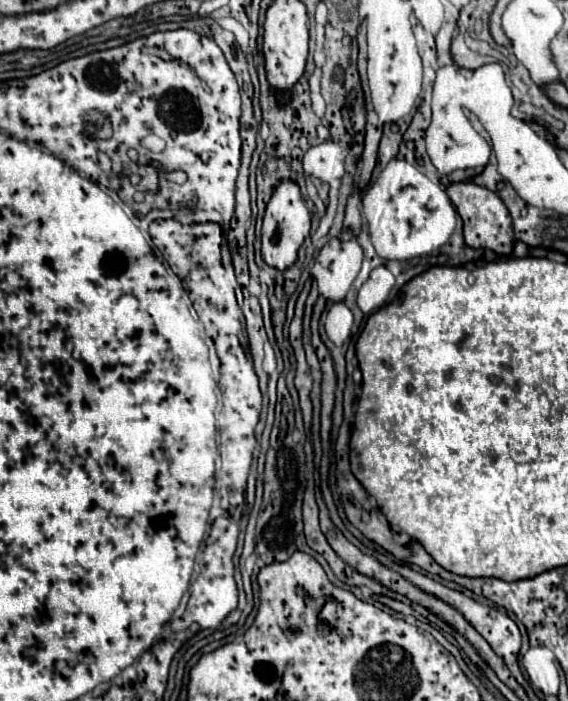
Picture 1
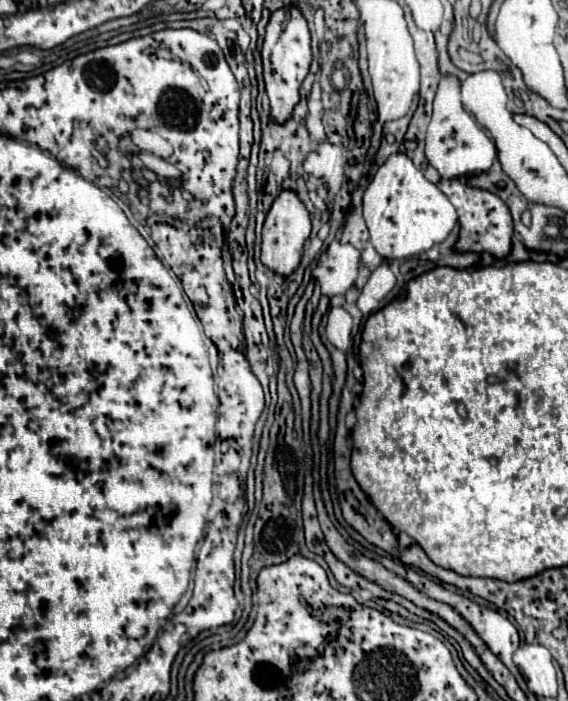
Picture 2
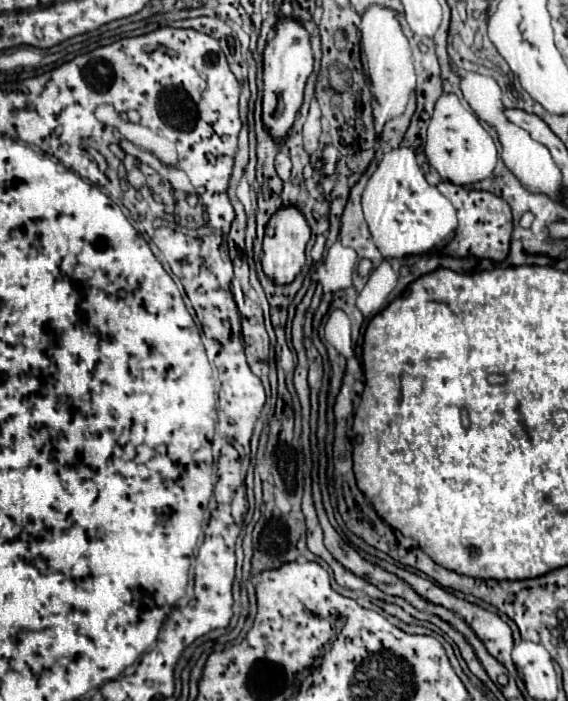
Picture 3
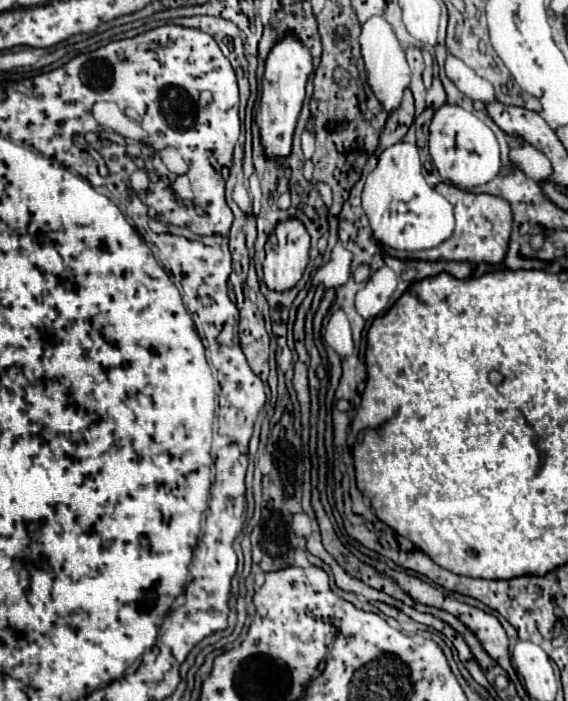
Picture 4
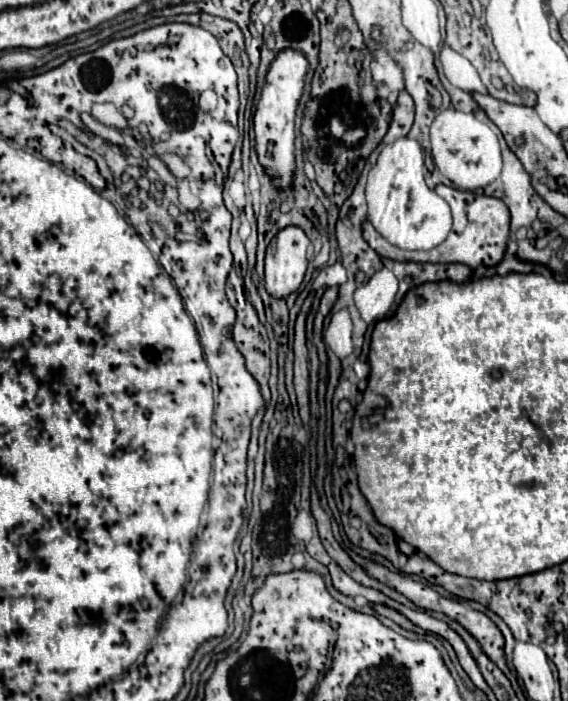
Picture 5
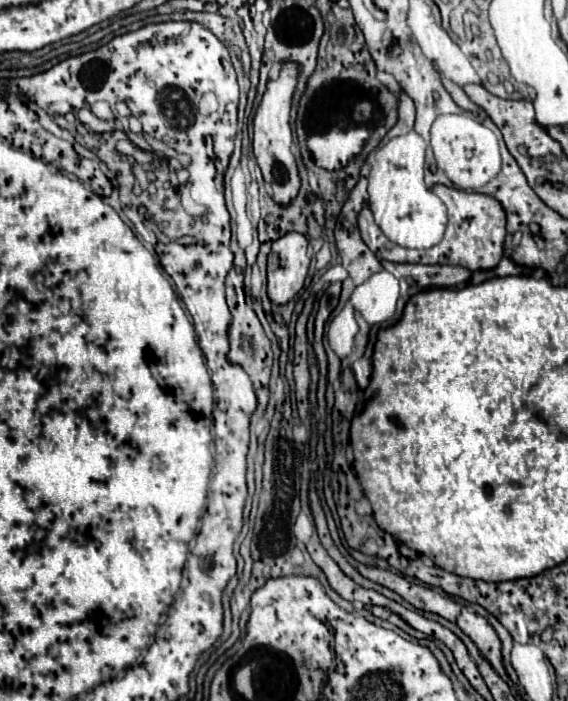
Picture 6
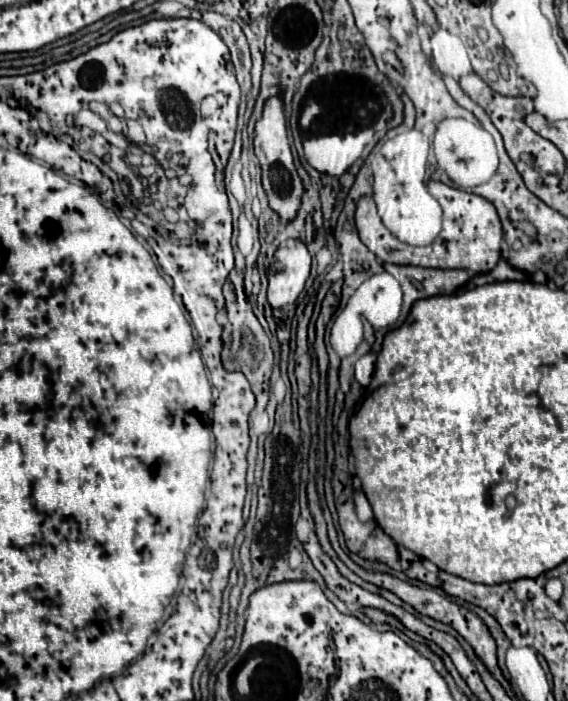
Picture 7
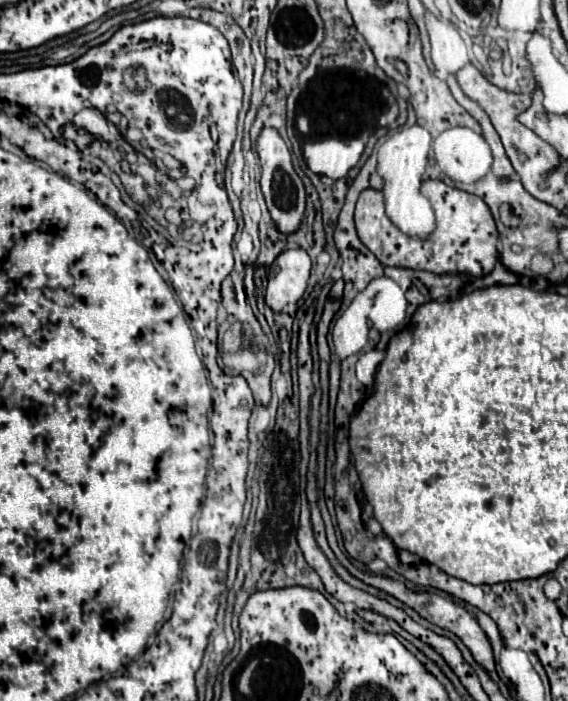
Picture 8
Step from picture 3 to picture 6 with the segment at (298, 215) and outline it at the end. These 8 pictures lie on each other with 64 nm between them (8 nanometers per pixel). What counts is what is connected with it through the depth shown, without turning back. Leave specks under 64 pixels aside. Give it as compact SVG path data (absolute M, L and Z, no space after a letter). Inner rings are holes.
M290 232L272 244L268 256L268 298L272 304L288 304L302 290L310 266L306 248L308 240L298 232Z

